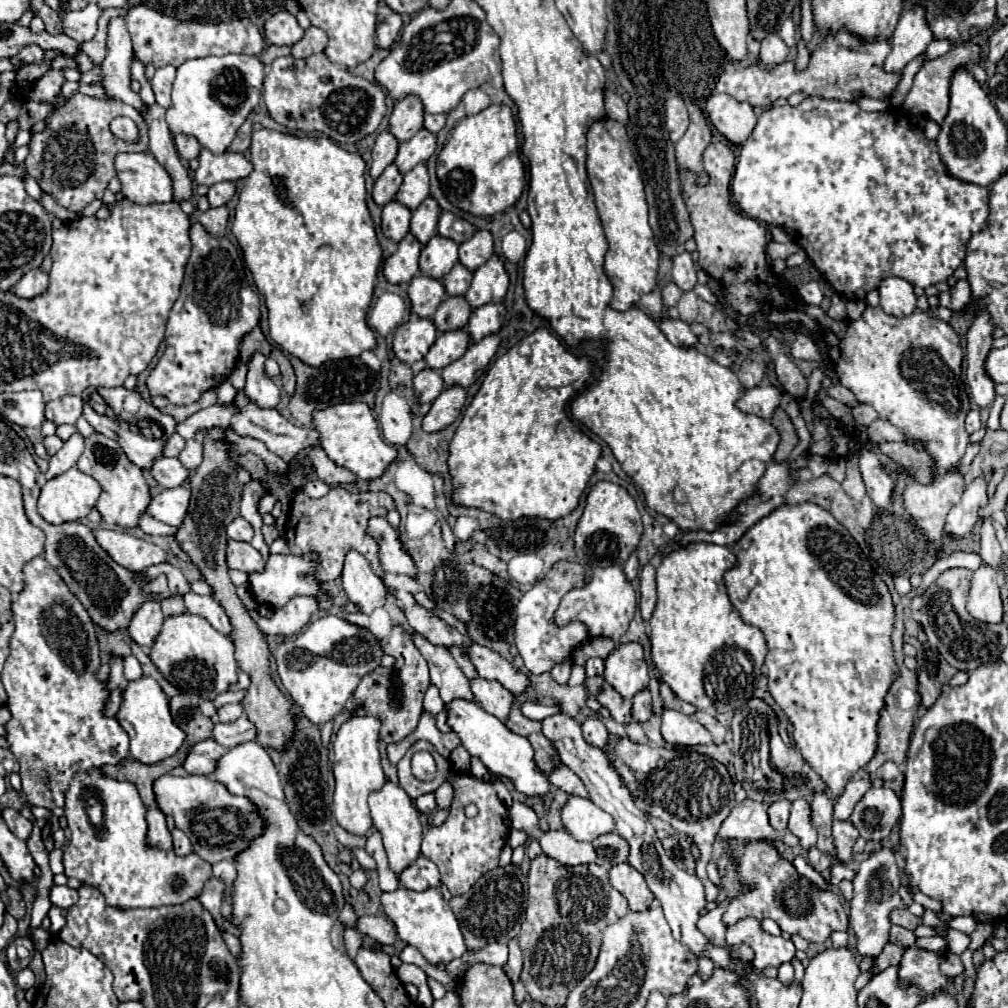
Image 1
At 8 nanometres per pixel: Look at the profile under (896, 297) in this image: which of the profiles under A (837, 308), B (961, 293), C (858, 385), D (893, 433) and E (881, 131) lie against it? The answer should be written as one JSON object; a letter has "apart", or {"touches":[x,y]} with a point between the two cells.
{"A":"apart","B":"apart","C":{"touches":[895,315]},"D":"apart","E":{"touches":[896,276]}}

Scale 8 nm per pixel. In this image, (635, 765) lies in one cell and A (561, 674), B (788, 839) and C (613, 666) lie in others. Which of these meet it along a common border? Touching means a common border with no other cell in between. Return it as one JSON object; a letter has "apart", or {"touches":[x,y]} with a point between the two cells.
{"A":"apart","B":{"touches":[723,820]},"C":"apart"}

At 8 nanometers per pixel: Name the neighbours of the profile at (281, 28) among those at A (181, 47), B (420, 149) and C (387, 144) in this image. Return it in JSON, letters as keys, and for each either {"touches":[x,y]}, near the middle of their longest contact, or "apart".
{"A":{"touches":[263,35]},"B":"apart","C":"apart"}

